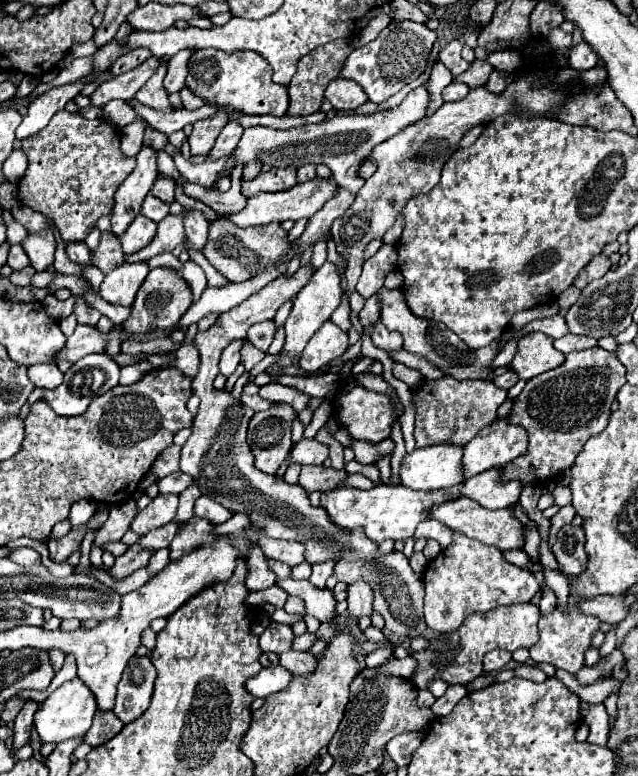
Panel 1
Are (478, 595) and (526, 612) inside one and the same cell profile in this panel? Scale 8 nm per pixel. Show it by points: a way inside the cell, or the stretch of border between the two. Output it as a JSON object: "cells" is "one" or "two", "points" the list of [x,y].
{"cells":"two","points":[[441,634],[453,632],[455,629],[460,628],[462,622],[468,616],[472,616],[473,613],[483,614],[500,608],[500,606],[530,602]]}

